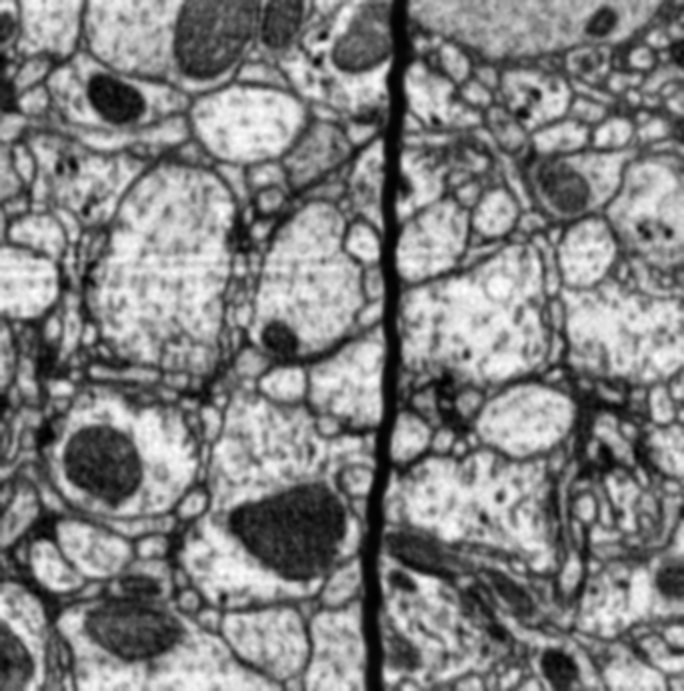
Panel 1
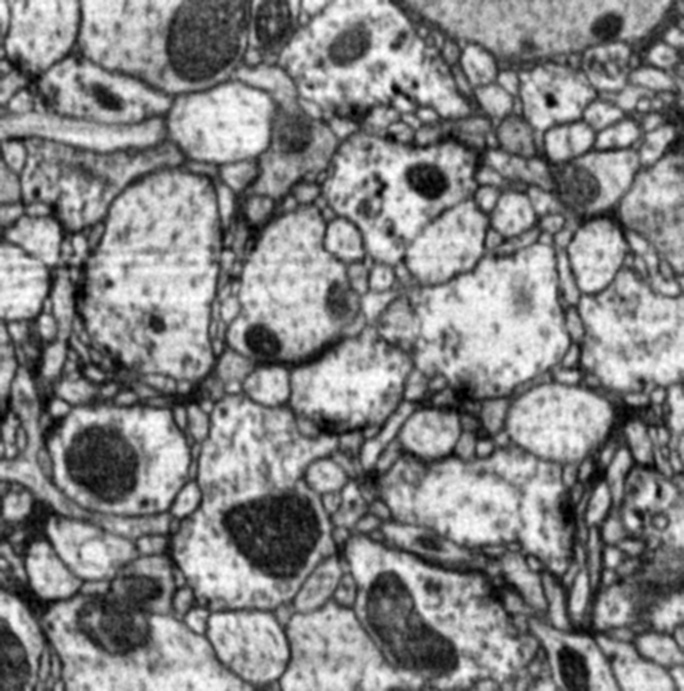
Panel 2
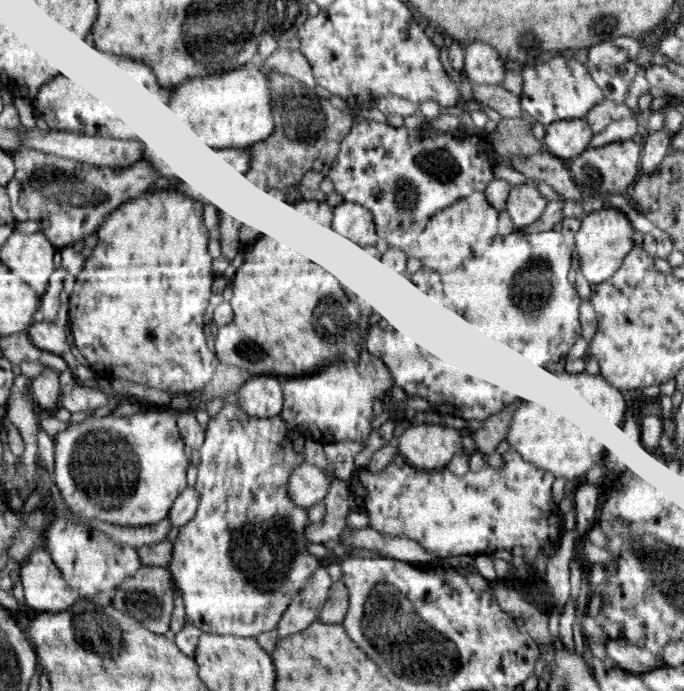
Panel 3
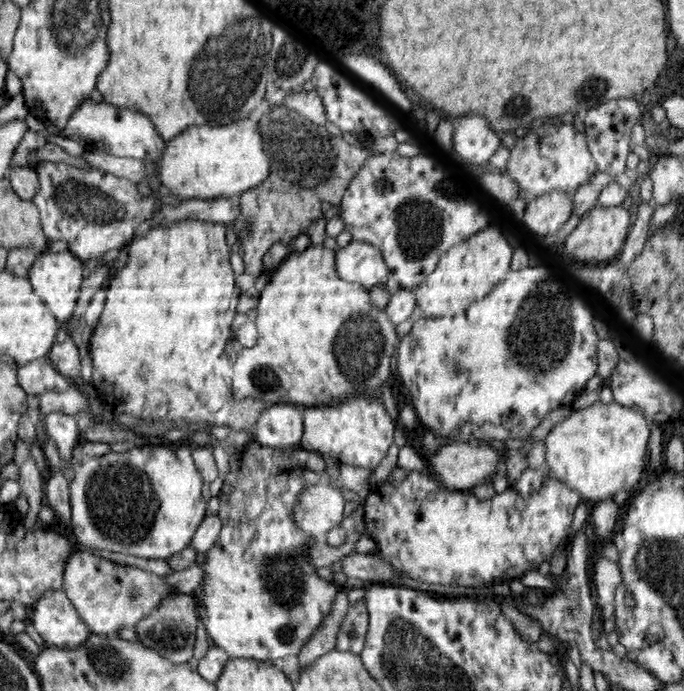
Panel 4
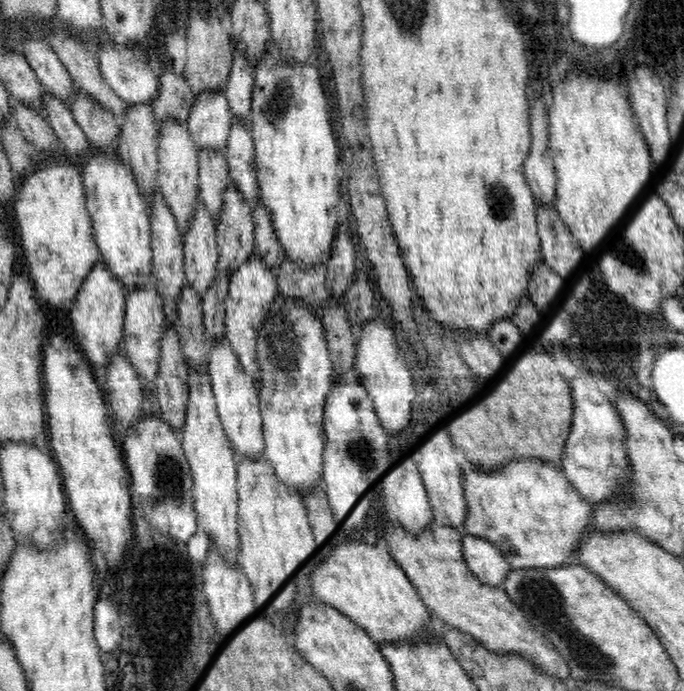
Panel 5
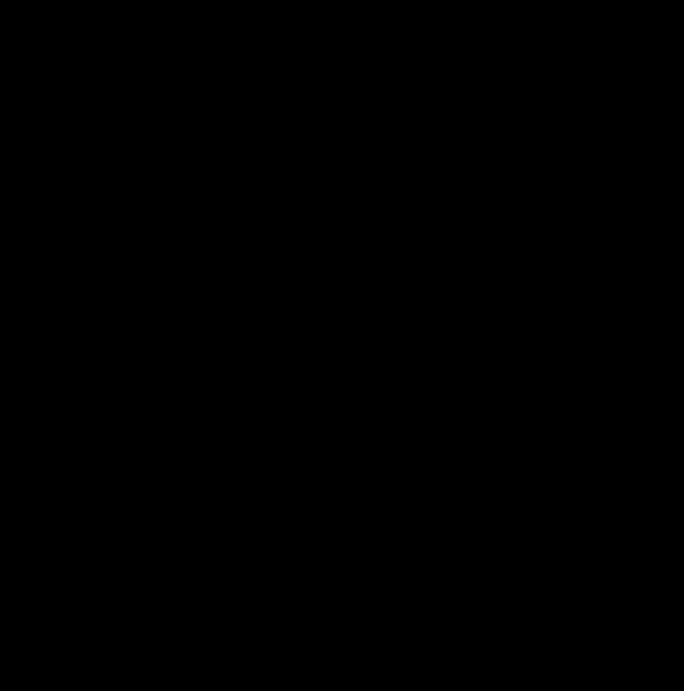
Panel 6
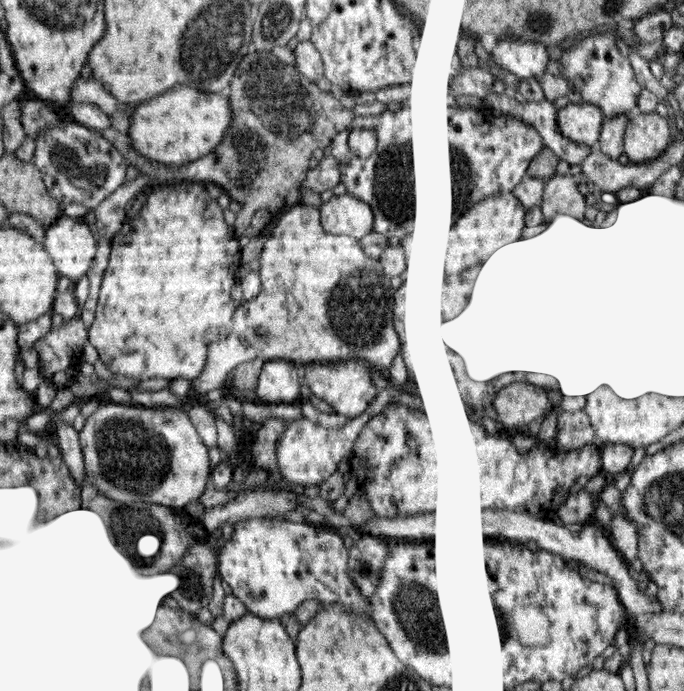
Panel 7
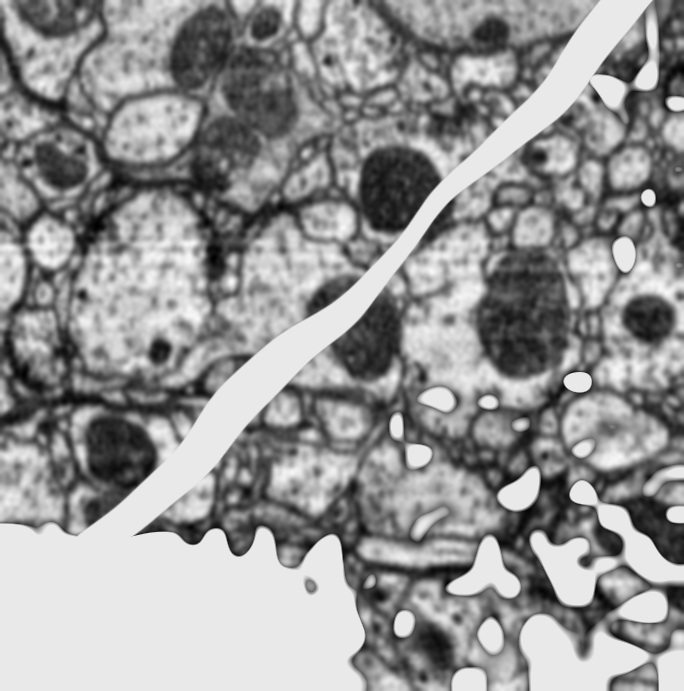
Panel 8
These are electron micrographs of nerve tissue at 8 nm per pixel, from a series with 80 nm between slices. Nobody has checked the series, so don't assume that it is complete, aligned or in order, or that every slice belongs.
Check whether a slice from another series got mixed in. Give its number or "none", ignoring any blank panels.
5

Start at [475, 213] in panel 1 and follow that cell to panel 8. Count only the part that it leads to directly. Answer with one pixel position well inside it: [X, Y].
[535, 226]

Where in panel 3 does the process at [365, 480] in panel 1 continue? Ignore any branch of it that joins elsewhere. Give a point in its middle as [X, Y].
[308, 485]

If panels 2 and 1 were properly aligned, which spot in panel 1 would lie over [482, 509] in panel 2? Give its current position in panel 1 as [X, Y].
[462, 509]

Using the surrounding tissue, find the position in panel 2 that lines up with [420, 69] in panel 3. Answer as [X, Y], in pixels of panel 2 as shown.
[416, 74]

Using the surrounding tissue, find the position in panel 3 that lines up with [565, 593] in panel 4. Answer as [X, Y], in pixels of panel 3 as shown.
[546, 566]

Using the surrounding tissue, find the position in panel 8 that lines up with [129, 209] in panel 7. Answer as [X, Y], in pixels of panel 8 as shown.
[105, 205]

